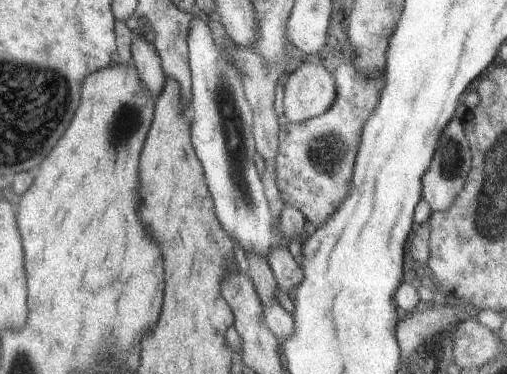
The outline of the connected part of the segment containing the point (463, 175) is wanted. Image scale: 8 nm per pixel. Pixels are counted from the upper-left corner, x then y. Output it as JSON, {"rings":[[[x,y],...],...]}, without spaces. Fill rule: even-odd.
{"rings":[[[453,117],[442,130],[428,171],[422,178],[422,198],[429,203],[431,212],[445,210],[461,192],[472,165],[472,152],[467,140],[462,119]]]}

